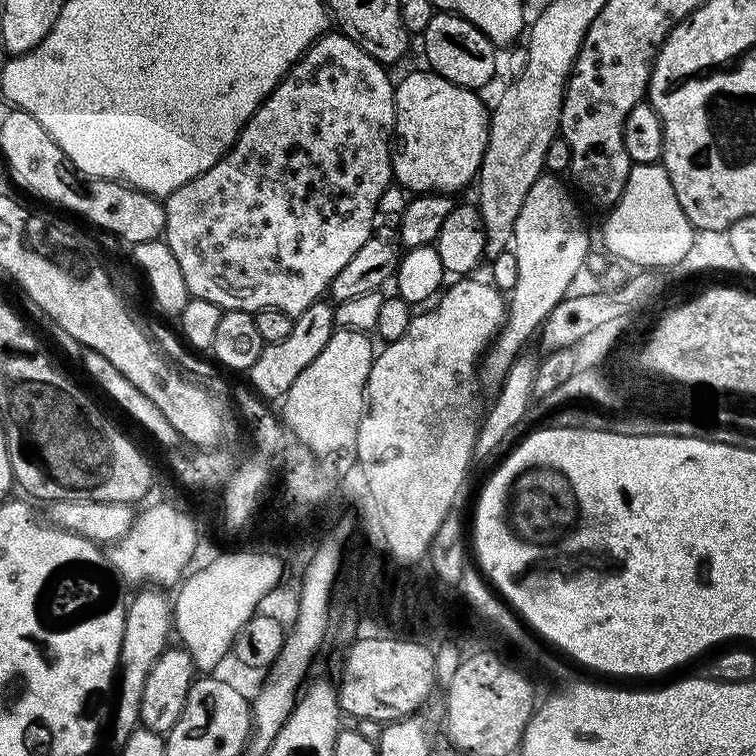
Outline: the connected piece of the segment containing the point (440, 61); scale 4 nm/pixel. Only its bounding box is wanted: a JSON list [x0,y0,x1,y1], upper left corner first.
[422,11,497,90]

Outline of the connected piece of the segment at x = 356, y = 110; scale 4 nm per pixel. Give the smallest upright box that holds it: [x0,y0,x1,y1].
[162,30,396,317]

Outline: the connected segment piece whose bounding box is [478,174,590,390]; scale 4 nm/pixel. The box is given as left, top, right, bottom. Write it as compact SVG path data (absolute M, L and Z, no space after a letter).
M541 174L538 182L530 186L530 194L526 194L514 226L510 248L518 258L518 282L506 304L504 327L497 332L478 368L479 375L484 376L492 390L499 389L516 357L525 351L524 343L541 331L547 315L564 298L574 274L585 267L590 251L588 232L571 194L560 180L563 179L552 174Z

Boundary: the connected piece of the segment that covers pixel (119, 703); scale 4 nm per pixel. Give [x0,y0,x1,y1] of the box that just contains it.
[112,586,174,745]

